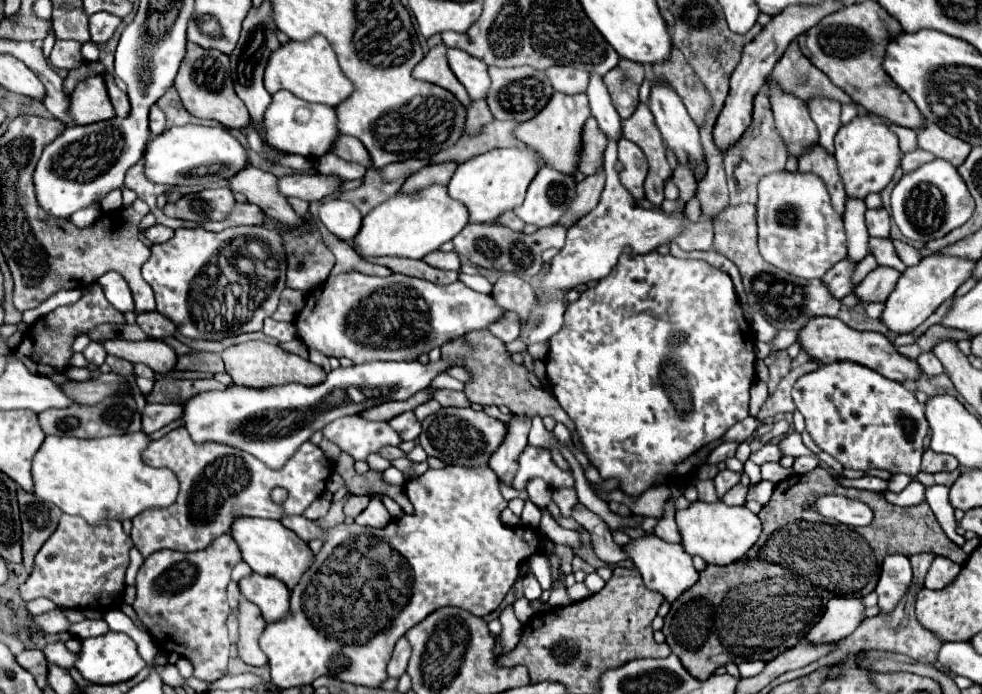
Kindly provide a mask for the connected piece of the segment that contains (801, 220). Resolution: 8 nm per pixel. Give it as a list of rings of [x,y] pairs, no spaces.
[[[774,172],[758,184],[758,244],[766,262],[800,278],[822,278],[836,262],[846,258],[846,232],[842,218],[830,204],[830,194],[822,180],[800,172]]]

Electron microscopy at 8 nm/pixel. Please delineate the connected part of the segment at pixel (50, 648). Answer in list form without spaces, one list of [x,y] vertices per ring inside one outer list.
[[[52,642],[52,644],[46,644],[46,648],[42,650],[46,660],[48,662],[56,662],[56,664],[62,664],[64,668],[72,668],[74,666],[74,660],[78,658],[78,654],[72,654],[66,650],[66,646],[62,642]]]

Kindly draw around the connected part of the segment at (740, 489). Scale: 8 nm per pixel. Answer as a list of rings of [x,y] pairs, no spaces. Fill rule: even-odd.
[[[736,484],[732,490],[726,492],[726,496],[722,498],[722,502],[728,504],[728,506],[744,506],[746,494],[748,494],[748,488],[742,486],[742,484]]]

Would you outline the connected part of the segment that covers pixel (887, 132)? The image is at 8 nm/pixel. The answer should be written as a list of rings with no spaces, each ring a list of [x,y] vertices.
[[[860,114],[836,134],[834,158],[838,162],[838,174],[848,198],[864,200],[872,192],[882,192],[892,180],[894,170],[900,164],[898,138],[880,118],[872,114]]]

